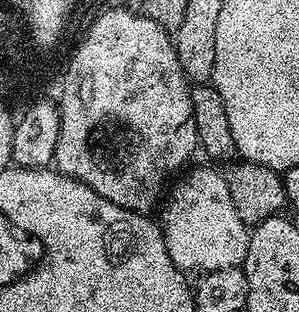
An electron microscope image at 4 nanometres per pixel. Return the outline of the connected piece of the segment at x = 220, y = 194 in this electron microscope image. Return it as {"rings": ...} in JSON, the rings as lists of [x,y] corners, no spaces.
{"rings":[[[197,168],[185,175],[166,195],[159,225],[174,265],[184,272],[241,268],[248,253],[250,231],[233,204],[224,173]]]}

